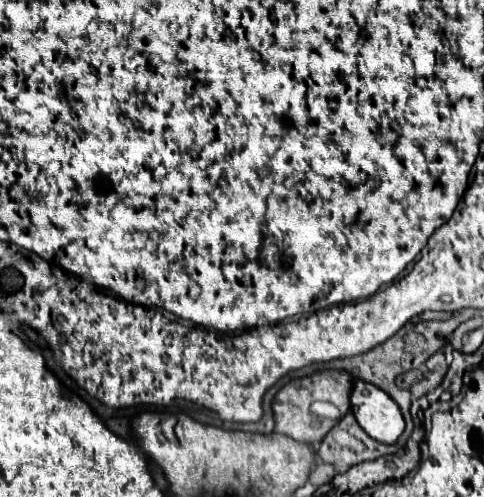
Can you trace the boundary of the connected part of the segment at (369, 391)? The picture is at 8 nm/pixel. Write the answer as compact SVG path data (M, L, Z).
M362 379L352 381L350 411L358 425L380 443L392 445L404 431L402 413L390 395Z

